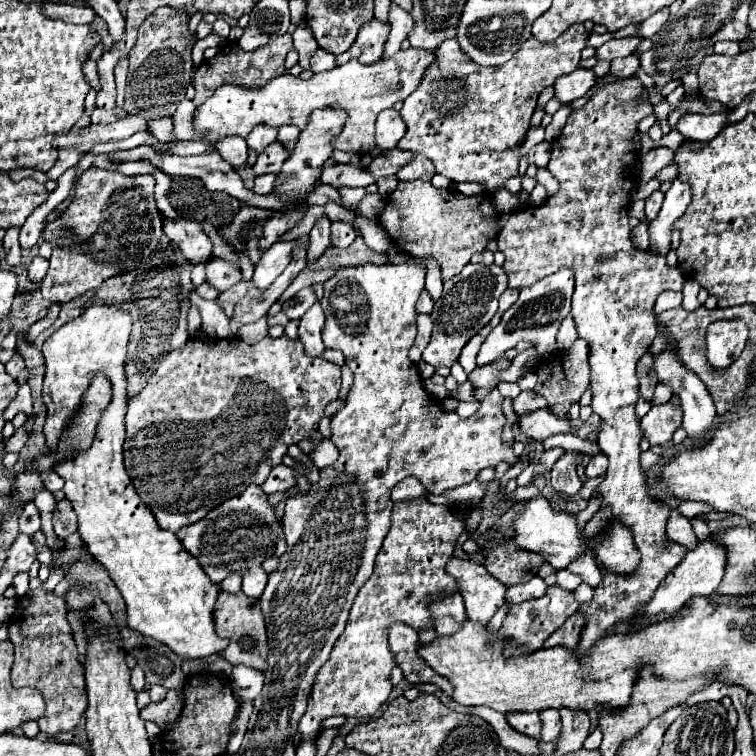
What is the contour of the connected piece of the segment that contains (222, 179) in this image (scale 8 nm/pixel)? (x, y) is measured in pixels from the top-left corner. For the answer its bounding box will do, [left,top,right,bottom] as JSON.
[109,145,285,209]

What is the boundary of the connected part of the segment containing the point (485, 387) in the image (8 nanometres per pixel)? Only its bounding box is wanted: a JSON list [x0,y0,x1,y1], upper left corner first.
[469,357,511,401]

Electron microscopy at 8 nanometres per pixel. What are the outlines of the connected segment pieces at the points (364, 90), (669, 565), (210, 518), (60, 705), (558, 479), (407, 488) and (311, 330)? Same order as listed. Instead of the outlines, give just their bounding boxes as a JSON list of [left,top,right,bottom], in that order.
[[193,49,435,155],[497,75,685,653],[177,485,281,597],[9,587,87,735],[549,451,583,497],[391,477,427,501],[299,303,325,357]]

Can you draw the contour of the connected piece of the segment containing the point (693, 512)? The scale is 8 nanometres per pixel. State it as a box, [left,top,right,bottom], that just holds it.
[677,501,711,519]

